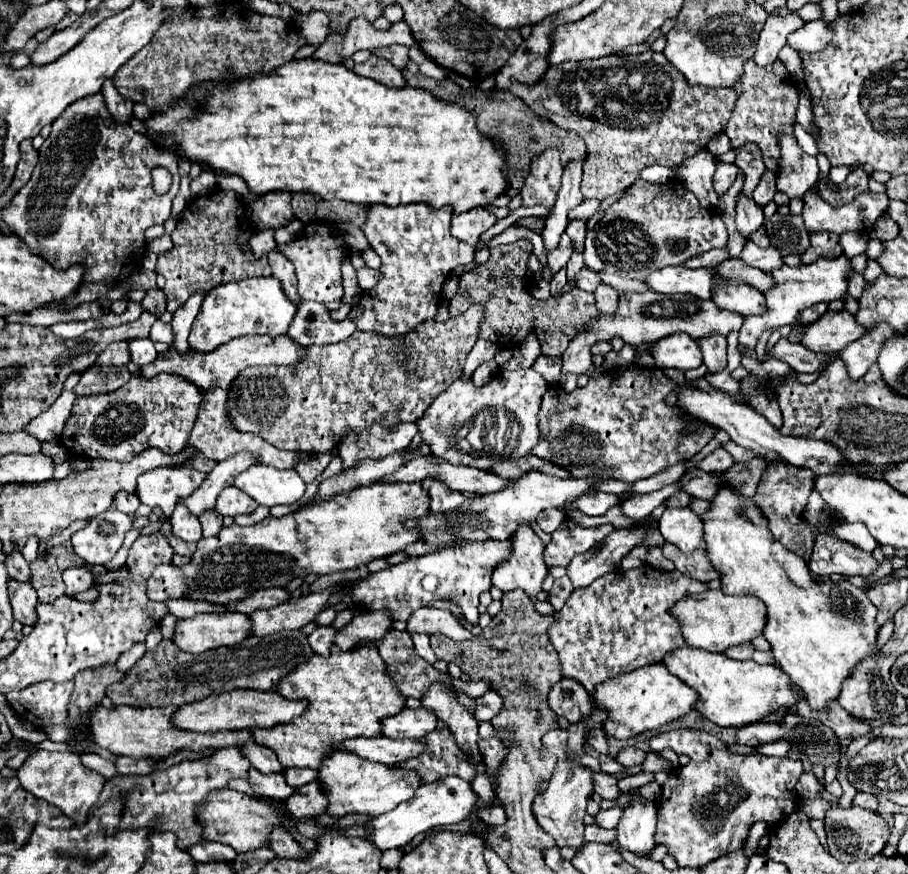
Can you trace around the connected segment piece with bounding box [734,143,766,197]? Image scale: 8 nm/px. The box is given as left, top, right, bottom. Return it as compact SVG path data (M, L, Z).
M748 143L748 145L742 145L742 147L738 147L738 151L736 151L736 159L734 159L734 165L742 171L742 175L744 175L744 189L742 189L742 193L744 195L748 195L748 197L752 197L752 191L754 191L754 187L758 185L758 181L760 181L760 175L764 173L764 161L762 161L762 151L758 149L758 145L752 145L752 143Z

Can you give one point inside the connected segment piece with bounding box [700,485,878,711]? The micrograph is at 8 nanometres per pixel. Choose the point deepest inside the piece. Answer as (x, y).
(818, 633)

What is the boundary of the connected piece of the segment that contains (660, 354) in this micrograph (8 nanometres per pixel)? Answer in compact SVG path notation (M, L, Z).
M684 333L668 335L652 345L652 357L660 367L696 369L702 363L702 353L696 341Z

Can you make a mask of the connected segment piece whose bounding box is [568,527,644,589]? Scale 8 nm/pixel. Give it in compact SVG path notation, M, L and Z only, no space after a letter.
M642 527L640 529L616 529L594 549L582 555L576 555L568 565L568 577L574 589L588 587L594 579L616 571L624 555L628 555L630 549L640 545L642 537L644 537Z

